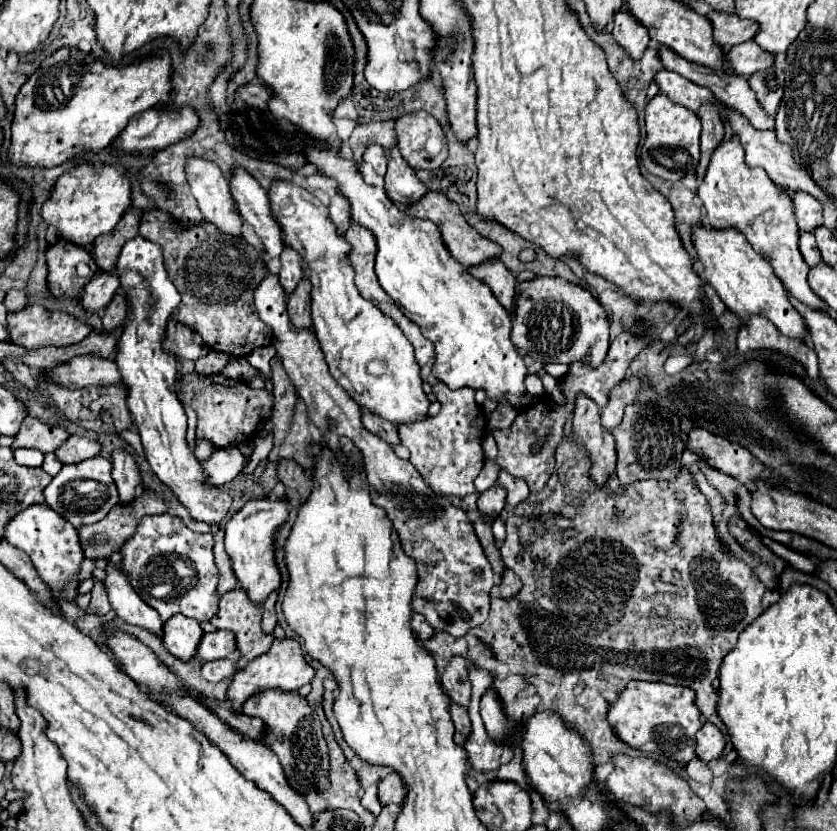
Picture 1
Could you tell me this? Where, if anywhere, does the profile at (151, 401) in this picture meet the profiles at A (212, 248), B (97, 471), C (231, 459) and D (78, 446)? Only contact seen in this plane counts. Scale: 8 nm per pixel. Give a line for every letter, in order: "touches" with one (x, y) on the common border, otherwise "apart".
A: touches (165, 270)
B: apart
C: touches (206, 476)
D: apart

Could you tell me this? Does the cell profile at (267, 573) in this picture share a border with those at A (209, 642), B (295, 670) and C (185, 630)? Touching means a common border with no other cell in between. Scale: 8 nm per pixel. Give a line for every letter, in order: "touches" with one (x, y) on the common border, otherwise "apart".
A: apart
B: apart
C: apart

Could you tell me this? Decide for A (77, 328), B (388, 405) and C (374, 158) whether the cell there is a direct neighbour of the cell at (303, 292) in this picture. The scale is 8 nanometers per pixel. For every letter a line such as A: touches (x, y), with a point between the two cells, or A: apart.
A: apart
B: touches (311, 299)
C: apart

